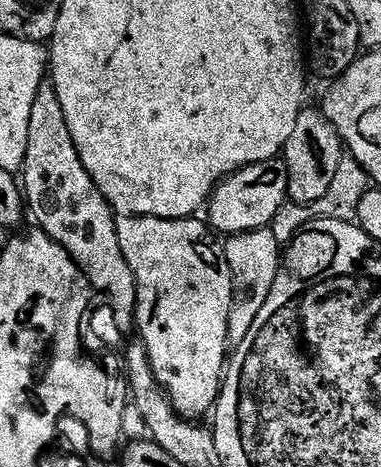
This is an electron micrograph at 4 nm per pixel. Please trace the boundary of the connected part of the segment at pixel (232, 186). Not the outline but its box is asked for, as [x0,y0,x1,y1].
[206,158,288,235]

